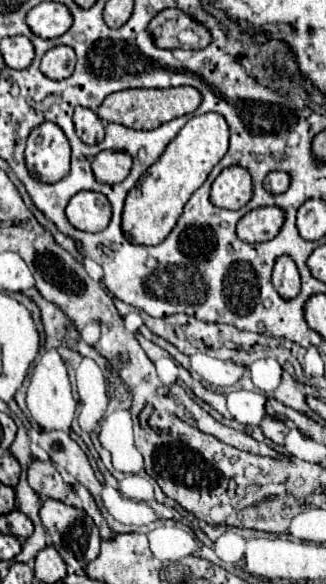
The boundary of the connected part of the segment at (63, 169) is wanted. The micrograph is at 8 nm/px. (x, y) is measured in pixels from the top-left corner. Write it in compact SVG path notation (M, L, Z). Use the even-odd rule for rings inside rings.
M54 122L36 126L26 144L26 166L42 182L58 182L70 172L70 142Z

